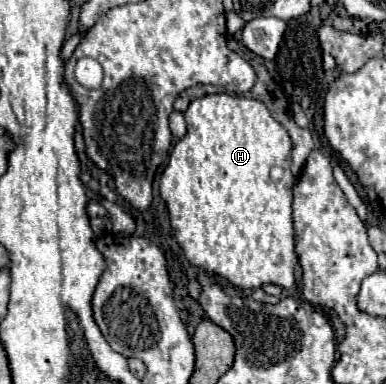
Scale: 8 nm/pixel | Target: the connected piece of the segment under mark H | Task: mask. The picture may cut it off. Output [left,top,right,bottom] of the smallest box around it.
[159,93,297,291]

